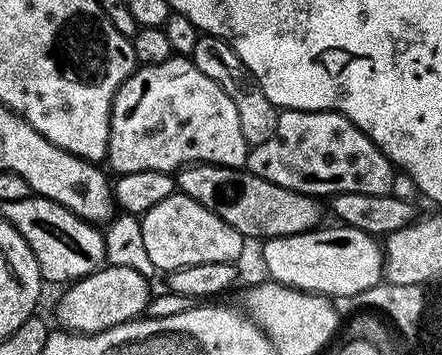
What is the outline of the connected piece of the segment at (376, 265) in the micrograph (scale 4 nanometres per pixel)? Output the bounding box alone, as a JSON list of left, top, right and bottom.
[264,223,385,299]

